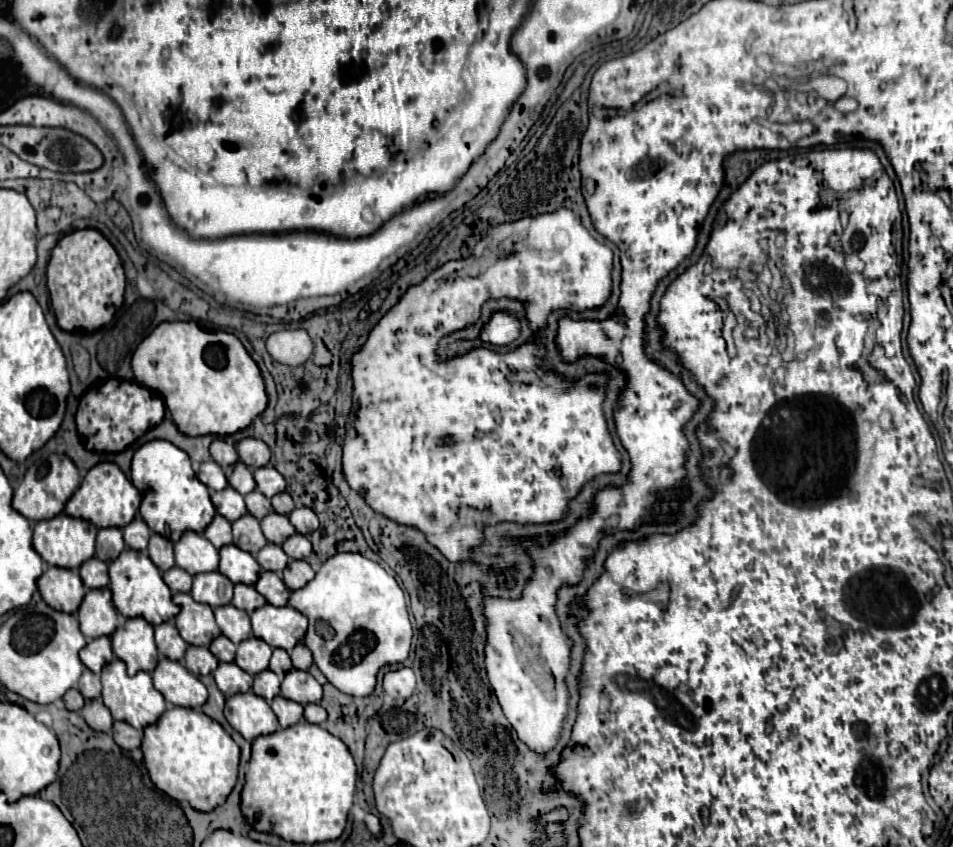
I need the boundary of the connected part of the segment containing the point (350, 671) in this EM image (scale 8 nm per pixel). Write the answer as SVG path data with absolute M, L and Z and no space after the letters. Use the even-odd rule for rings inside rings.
M350 552L328 558L312 582L290 594L288 604L310 622L304 644L310 648L314 664L332 686L348 696L370 696L376 688L378 674L384 668L402 664L410 654L412 624L404 592L394 576L362 554ZM318 620L332 626L334 636L330 640L316 634Z

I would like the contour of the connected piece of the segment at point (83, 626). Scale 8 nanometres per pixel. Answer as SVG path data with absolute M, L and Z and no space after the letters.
M88 590L84 596L80 610L78 610L78 622L80 630L86 638L100 638L100 636L112 636L118 624L118 612L110 600L110 590Z

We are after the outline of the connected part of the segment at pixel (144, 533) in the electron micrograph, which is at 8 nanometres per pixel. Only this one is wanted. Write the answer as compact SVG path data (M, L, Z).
M136 516L128 526L124 526L122 532L124 532L124 542L128 548L146 550L148 538L150 538L150 528L146 526L146 522L140 516Z

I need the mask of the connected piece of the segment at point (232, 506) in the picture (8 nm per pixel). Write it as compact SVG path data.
M230 486L220 490L220 492L212 492L210 498L212 498L212 504L216 506L216 512L220 516L228 518L228 522L234 522L234 520L238 520L240 516L246 514L246 504L244 504L242 494L238 494Z

